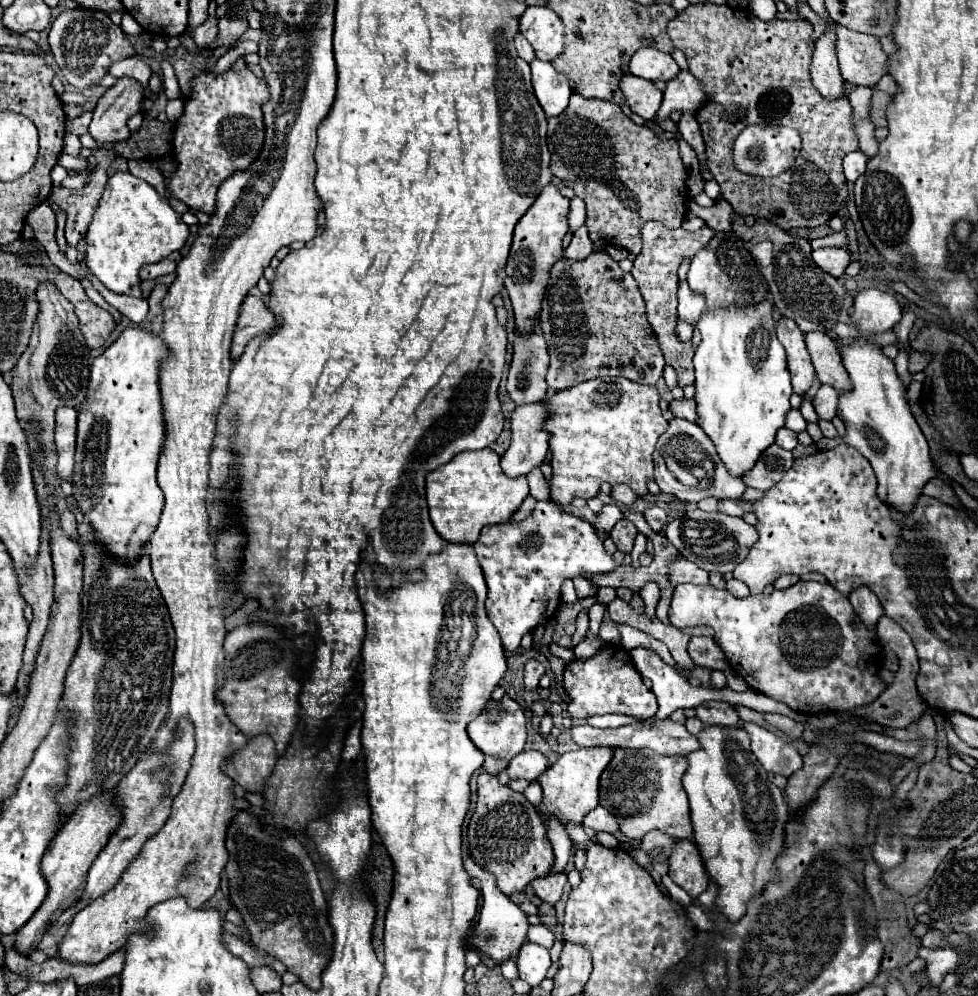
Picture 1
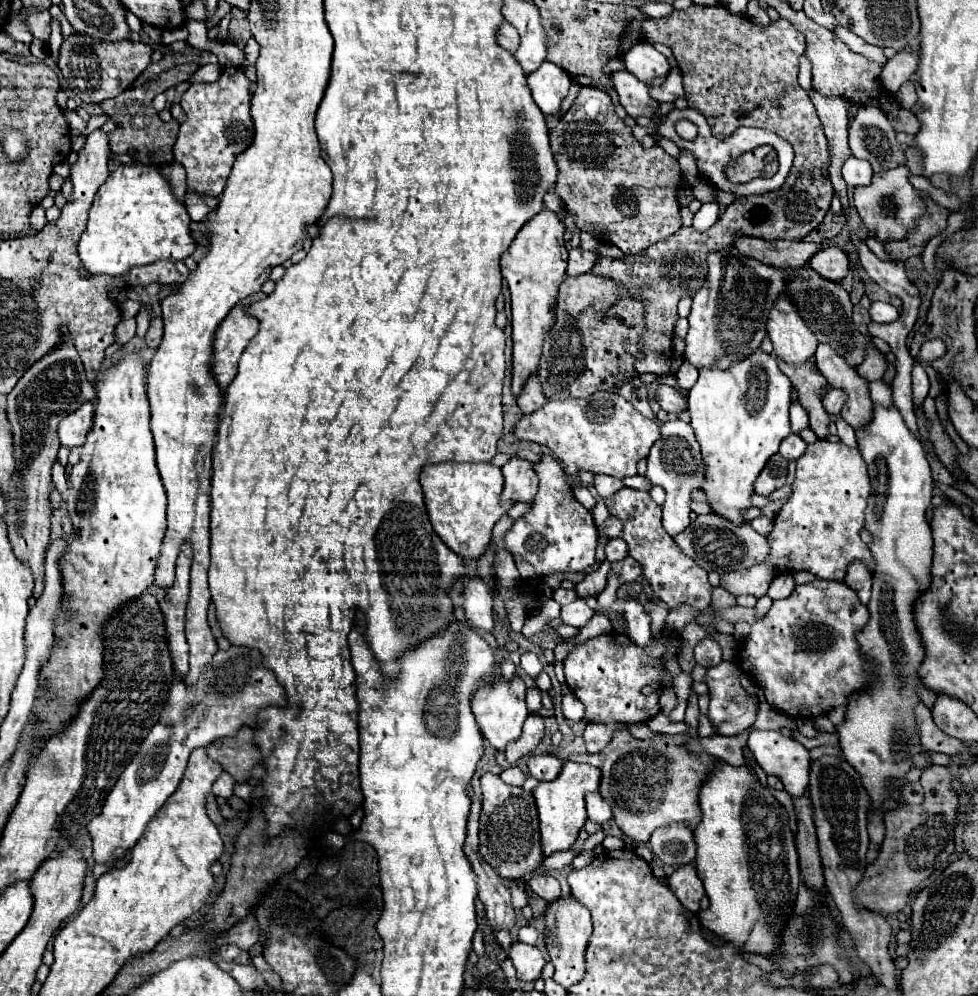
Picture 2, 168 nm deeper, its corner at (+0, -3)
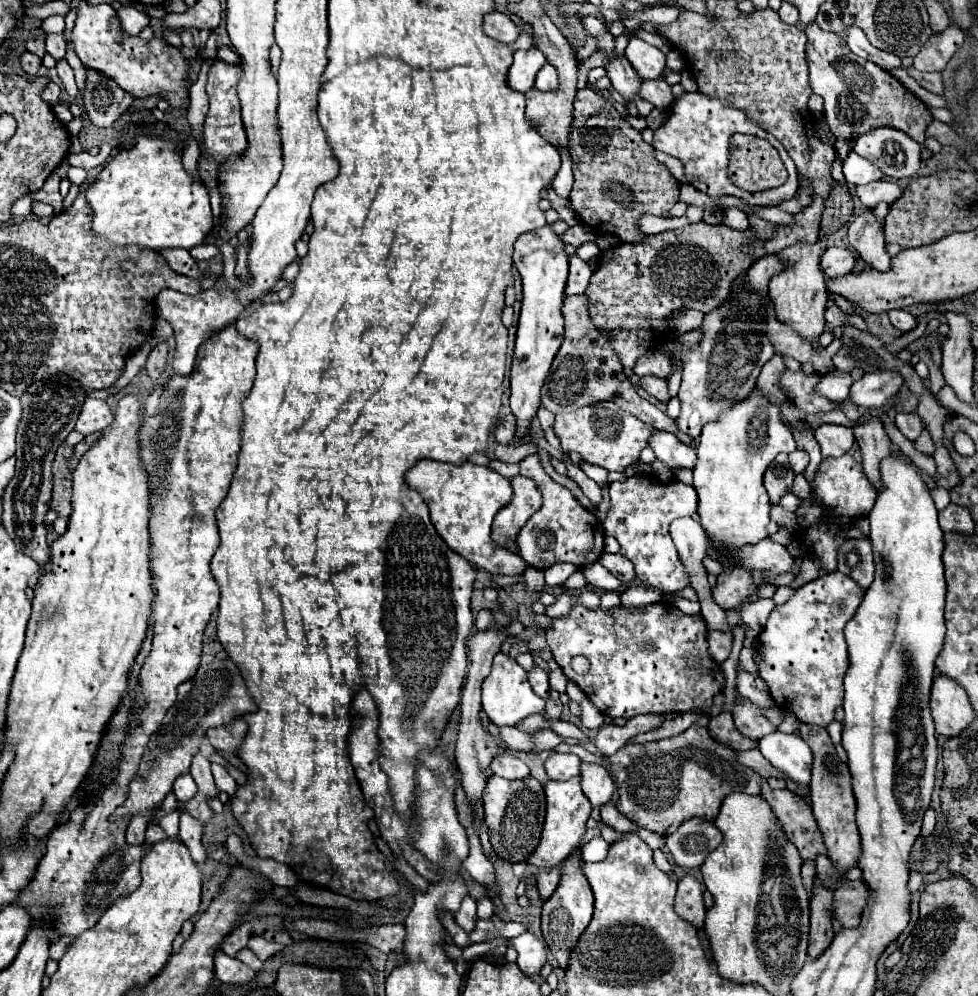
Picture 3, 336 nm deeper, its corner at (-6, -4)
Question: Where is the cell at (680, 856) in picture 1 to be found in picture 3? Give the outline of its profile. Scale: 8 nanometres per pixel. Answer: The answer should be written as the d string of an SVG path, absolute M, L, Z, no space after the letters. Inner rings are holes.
M684 875L678 881L678 893L676 893L676 903L674 903L674 911L690 921L696 927L704 925L704 917L706 917L706 907L702 901L702 883L694 877L694 875Z

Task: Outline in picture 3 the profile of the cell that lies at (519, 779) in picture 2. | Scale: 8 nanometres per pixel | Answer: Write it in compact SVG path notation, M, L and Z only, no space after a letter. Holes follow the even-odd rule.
M500 755L492 761L492 771L498 775L498 777L504 777L504 779L522 779L522 777L530 777L530 769L524 761L520 761L518 757L514 755Z

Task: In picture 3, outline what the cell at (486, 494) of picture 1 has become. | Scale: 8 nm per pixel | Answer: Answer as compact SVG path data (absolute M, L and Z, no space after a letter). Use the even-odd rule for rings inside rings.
M422 459L406 473L406 481L424 497L430 509L432 523L440 533L440 537L450 545L450 549L468 559L474 567L494 575L524 573L528 565L524 563L522 557L492 543L494 515L498 513L500 507L504 507L512 499L512 485L506 477L492 471L490 467L480 467L470 461L456 467L452 463Z

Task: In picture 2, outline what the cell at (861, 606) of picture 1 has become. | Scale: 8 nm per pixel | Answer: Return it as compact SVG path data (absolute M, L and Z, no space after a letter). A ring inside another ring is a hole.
M860 560L850 562L848 570L846 570L844 582L858 594L858 598L862 600L862 604L868 604L868 600L870 600L870 588L872 588L872 574L866 568L864 562L860 562Z

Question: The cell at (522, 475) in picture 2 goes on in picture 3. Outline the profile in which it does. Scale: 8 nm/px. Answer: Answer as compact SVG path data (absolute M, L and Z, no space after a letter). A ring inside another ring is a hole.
M514 475L510 479L510 483L514 487L514 497L506 507L502 507L496 513L496 517L494 517L496 521L492 525L492 539L502 547L506 547L508 539L516 537L520 527L542 505L542 495L540 495L540 491L536 489L536 483L530 477Z

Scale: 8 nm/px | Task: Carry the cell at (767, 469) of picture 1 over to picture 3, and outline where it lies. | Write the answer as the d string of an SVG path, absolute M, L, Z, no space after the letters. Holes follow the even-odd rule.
M780 453L764 473L764 487L774 505L778 503L778 499L782 495L786 495L790 491L792 481L794 481L794 473L788 463L788 455Z

